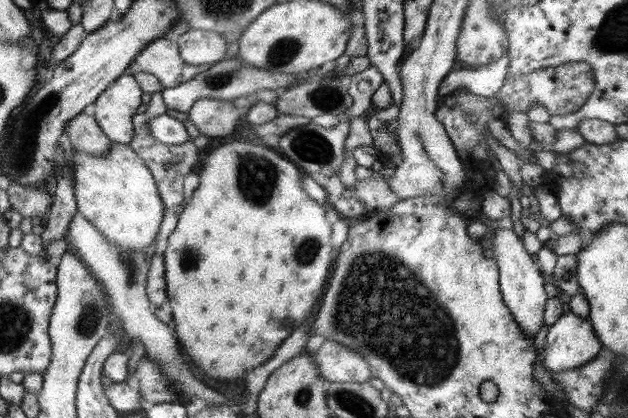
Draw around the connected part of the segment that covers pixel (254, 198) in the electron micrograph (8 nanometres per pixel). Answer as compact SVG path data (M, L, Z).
M229 142L221 144L205 154L203 166L199 168L199 185L193 193L191 201L185 206L179 215L178 223L168 237L168 245L162 254L165 256L165 280L167 280L167 298L171 302L171 312L175 318L175 332L185 348L185 352L191 356L191 360L209 376L215 380L237 380L243 376L245 370L251 370L255 366L265 364L271 360L275 350L281 346L281 342L299 328L305 318L311 314L319 294L323 292L323 286L329 276L331 266L330 238L332 225L325 219L325 209L314 199L311 199L302 187L303 174L293 161L287 161L277 149L255 145L249 142Z

